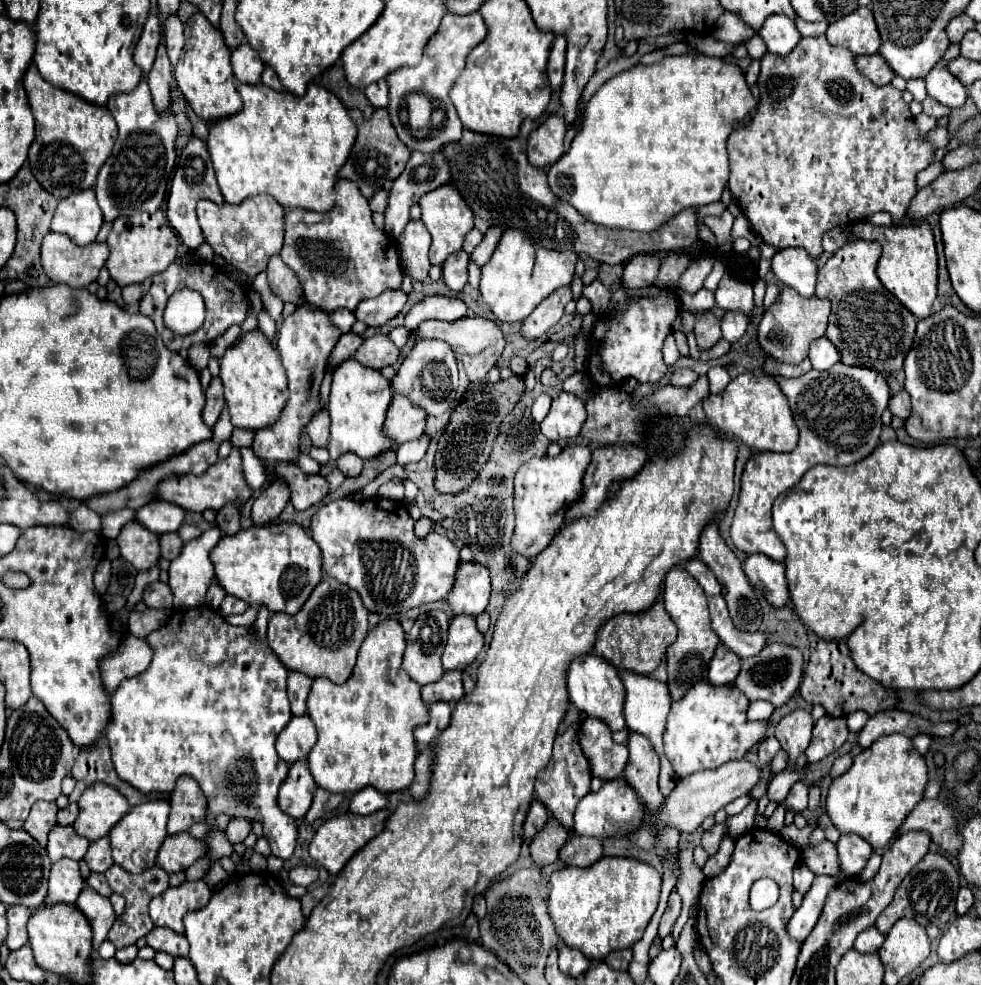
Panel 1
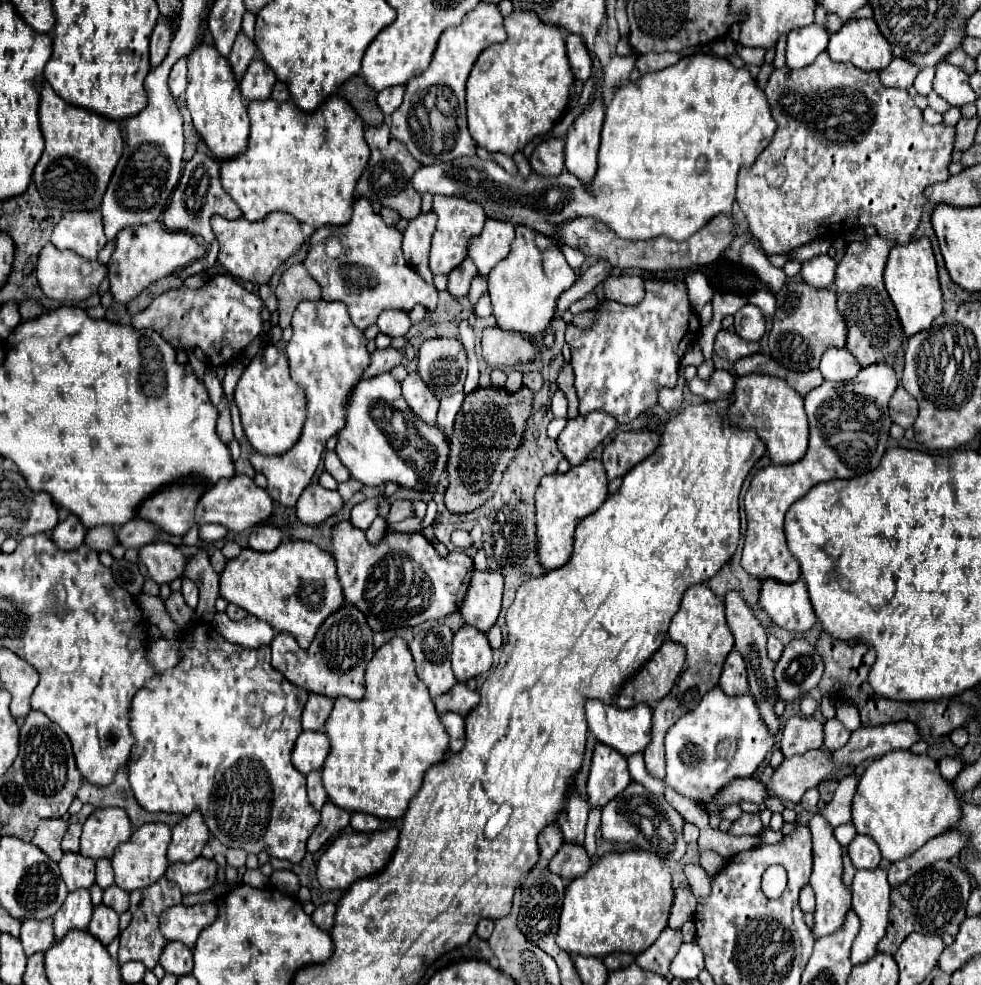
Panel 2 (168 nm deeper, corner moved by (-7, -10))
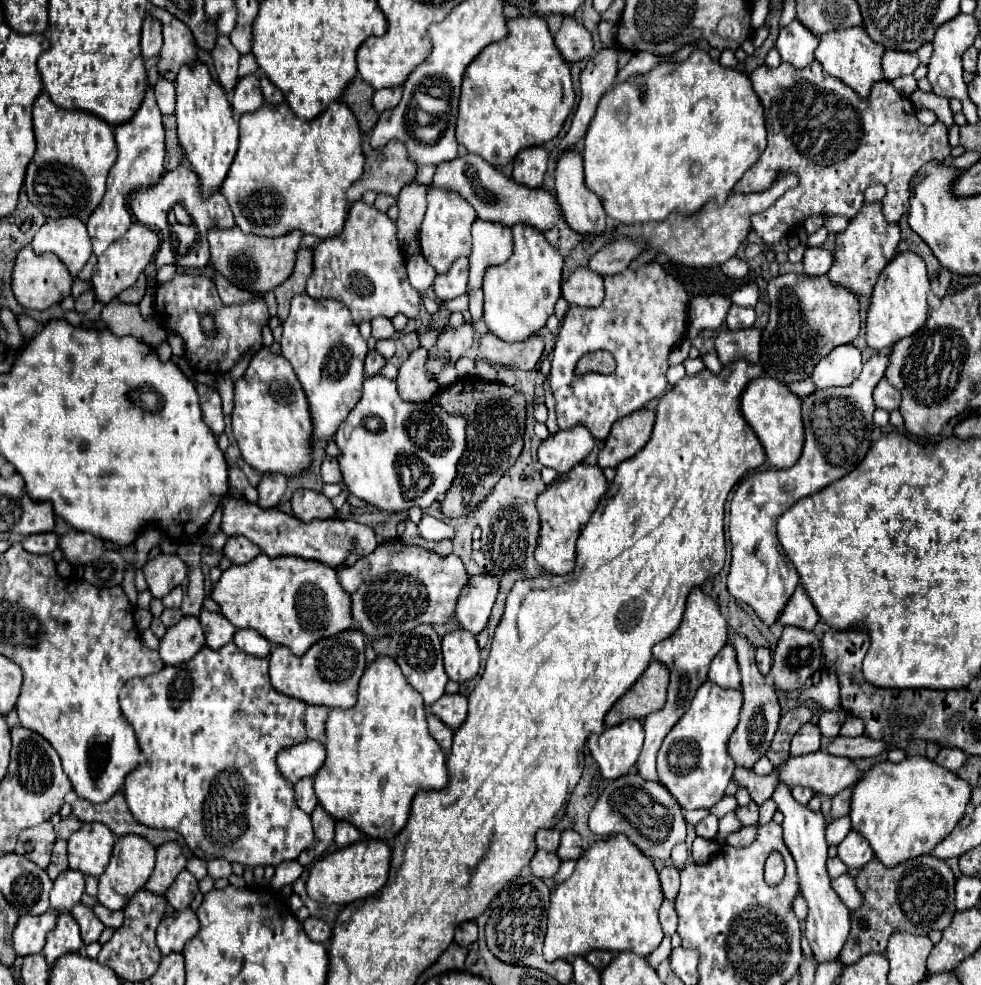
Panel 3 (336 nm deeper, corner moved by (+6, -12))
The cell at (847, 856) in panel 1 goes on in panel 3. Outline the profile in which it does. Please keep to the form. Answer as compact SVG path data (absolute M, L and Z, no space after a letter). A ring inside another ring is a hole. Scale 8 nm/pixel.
M850 830L848 836L838 844L838 858L850 870L860 870L864 864L870 862L870 858L874 858L874 852L866 838L862 838L858 832Z

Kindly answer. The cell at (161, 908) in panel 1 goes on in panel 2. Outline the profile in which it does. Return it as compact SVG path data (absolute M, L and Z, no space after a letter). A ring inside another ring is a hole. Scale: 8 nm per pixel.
M203 902L195 906L171 906L159 916L159 928L165 940L177 940L193 948L199 932L217 918L217 904Z

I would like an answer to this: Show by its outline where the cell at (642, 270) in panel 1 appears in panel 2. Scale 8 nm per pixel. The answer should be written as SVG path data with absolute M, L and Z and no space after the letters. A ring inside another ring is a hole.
M617 276L605 280L605 298L621 304L639 304L645 294L645 280L641 276Z

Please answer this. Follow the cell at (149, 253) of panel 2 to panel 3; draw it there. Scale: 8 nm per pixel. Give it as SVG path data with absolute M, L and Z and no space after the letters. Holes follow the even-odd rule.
M134 222L126 234L118 240L114 240L110 244L110 248L106 248L106 252L102 256L98 256L98 262L94 266L94 276L92 276L92 286L96 292L96 300L102 304L108 304L112 298L116 298L122 290L130 288L138 274L144 272L144 268L148 266L148 262L152 260L152 256L156 254L160 246L160 238L156 232L152 232L150 228Z

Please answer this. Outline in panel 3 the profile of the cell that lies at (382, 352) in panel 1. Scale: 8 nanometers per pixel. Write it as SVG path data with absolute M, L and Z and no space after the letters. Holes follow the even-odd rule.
M376 350L368 352L368 356L366 356L366 366L364 366L366 376L376 376L384 364L386 364L386 360L384 360Z

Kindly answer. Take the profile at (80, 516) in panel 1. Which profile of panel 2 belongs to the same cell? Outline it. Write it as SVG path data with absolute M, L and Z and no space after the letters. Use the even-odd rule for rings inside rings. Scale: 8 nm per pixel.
M69 514L69 518L59 522L51 532L51 538L61 550L79 548L85 542L85 536L87 536L87 528L75 518L75 514Z

